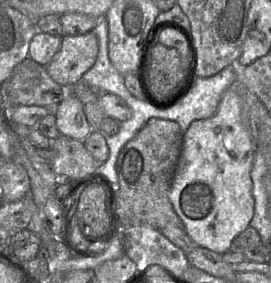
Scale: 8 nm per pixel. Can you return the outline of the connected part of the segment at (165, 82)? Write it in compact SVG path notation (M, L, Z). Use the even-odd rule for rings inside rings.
M155 43L148 57L146 83L160 101L171 102L189 84L191 61L184 61L179 51Z

